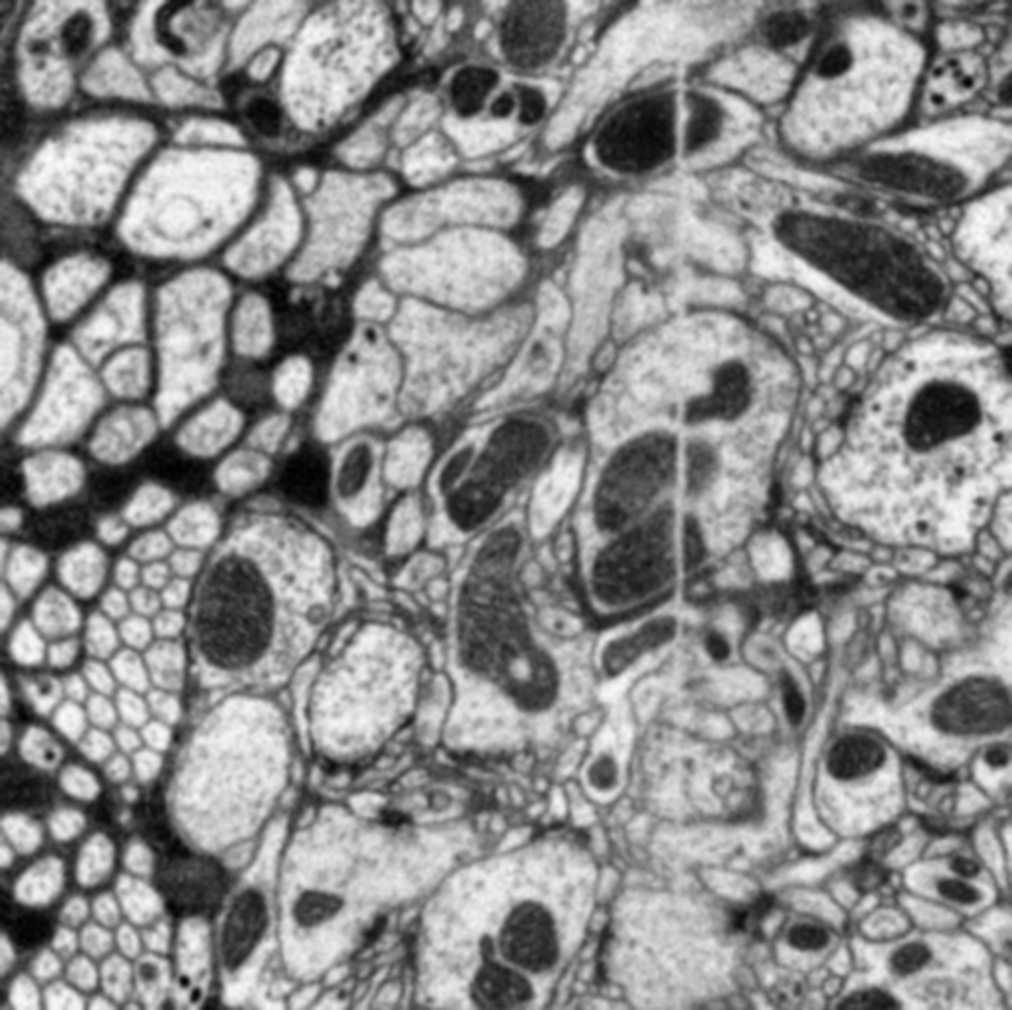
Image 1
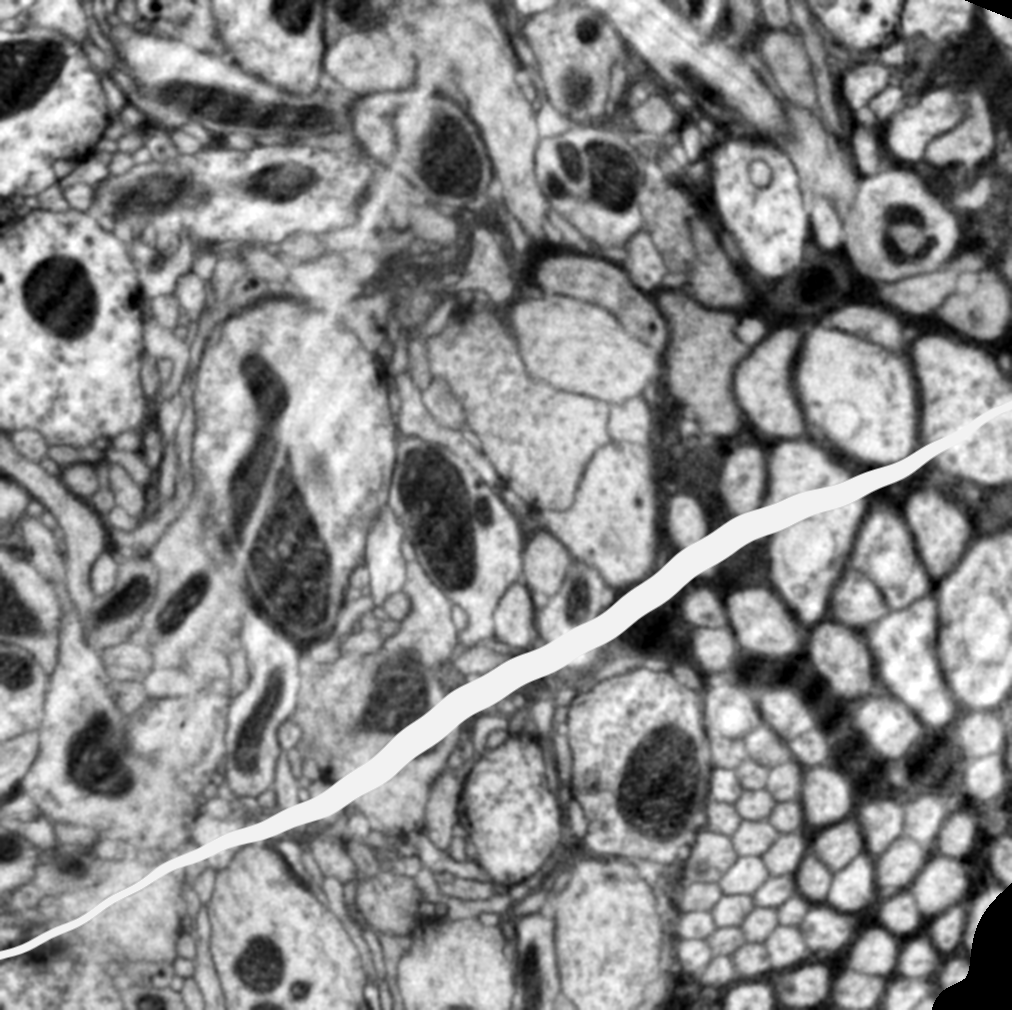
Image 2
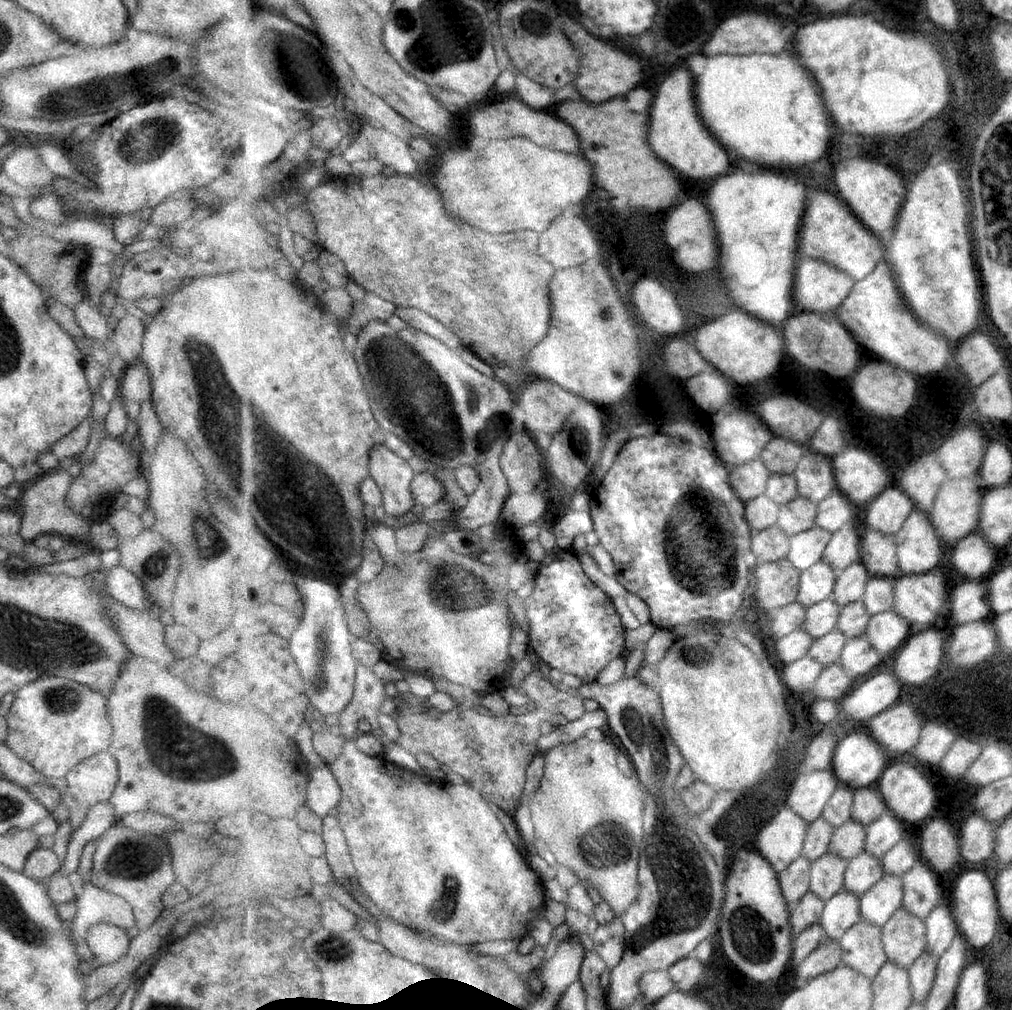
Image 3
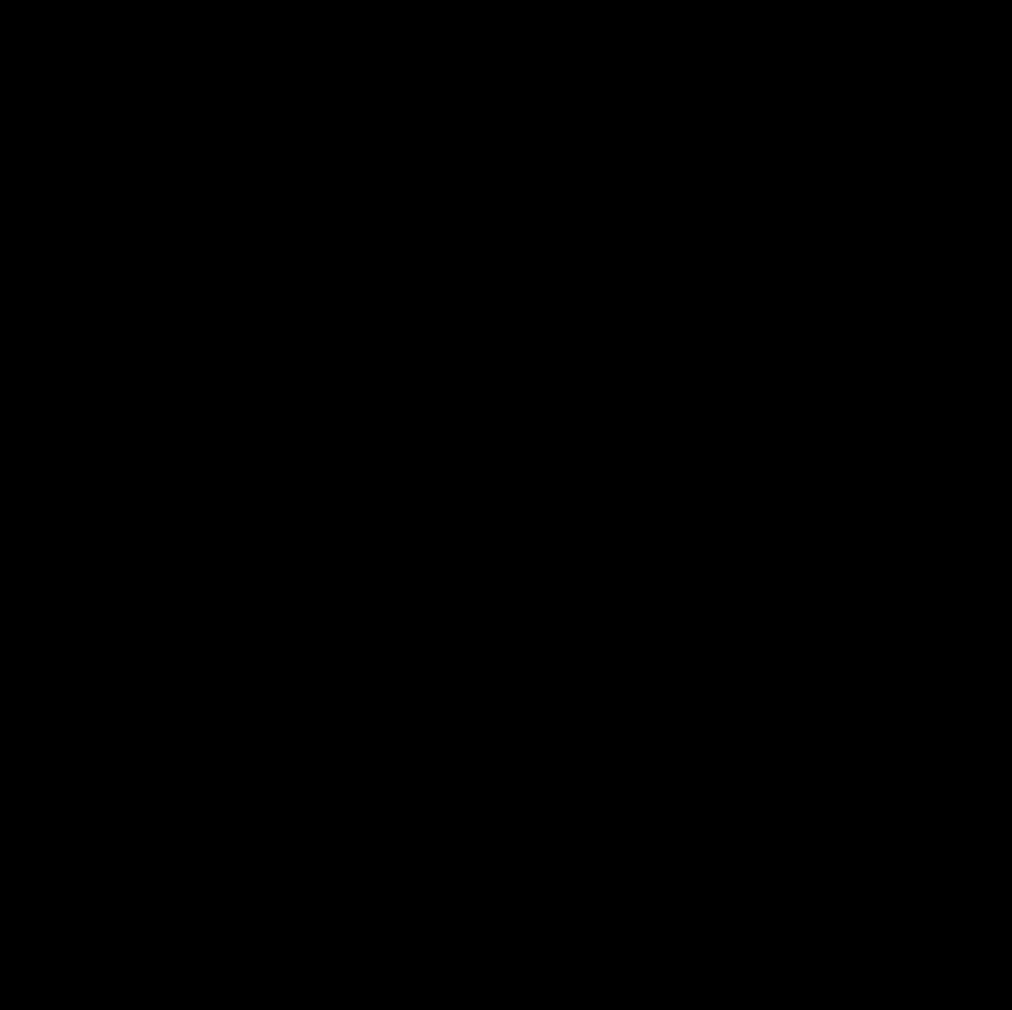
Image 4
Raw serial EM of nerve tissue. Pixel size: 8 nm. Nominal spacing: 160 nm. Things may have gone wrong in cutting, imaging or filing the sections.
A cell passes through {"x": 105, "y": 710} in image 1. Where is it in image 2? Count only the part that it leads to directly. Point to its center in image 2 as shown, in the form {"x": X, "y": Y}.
{"x": 763, "y": 922}

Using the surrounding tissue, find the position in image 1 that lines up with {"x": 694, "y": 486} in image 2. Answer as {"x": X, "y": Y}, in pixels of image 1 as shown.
{"x": 286, "y": 341}

